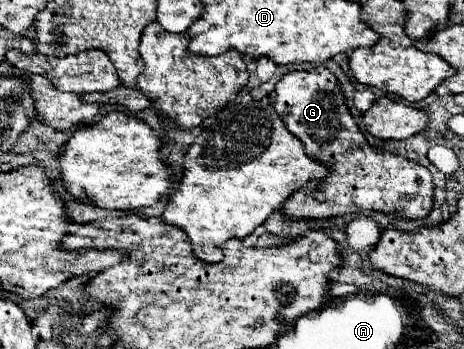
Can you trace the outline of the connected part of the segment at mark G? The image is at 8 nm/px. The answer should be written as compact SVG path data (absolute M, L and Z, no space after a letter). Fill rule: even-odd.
M326 67L286 73L274 89L276 109L284 115L288 131L302 139L308 155L328 165L330 173L320 181L322 191L312 191L312 183L296 191L286 203L284 213L292 219L326 219L354 211L382 211L398 217L426 217L434 207L432 173L420 163L402 155L378 151L370 145L356 125L338 79Z

